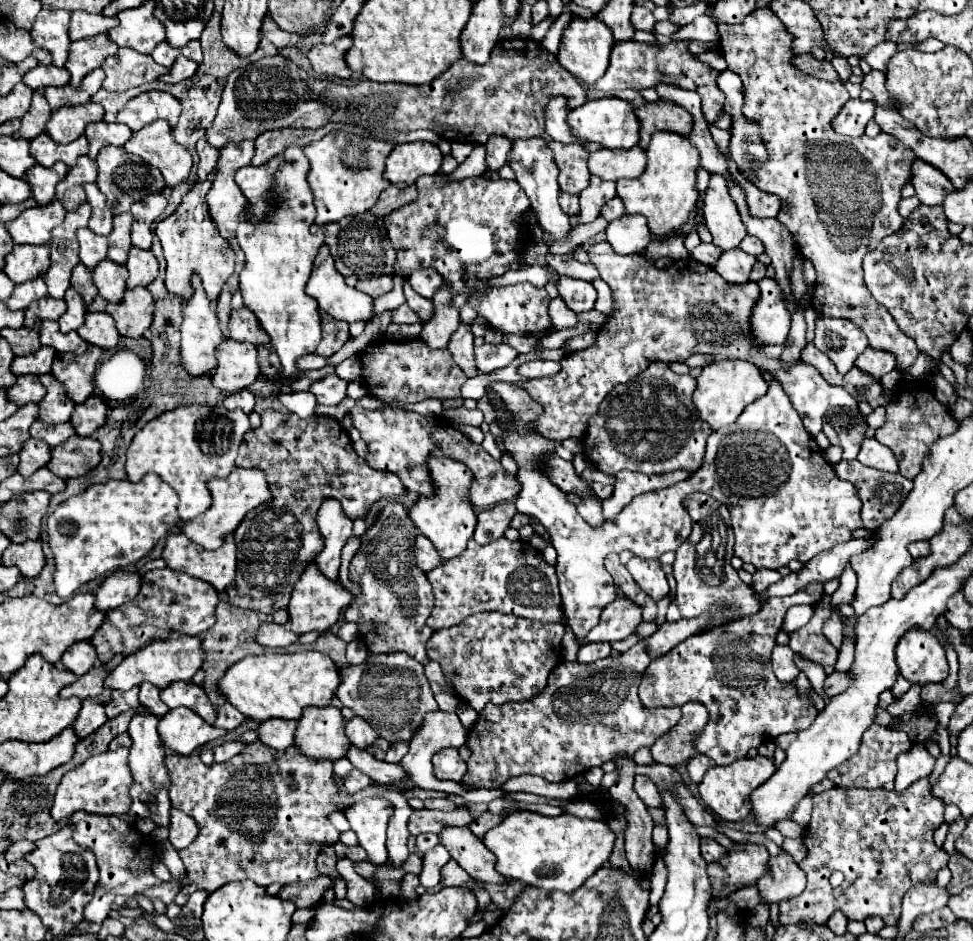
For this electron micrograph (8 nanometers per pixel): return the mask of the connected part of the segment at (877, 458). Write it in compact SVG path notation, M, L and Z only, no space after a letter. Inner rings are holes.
M866 439L862 443L862 449L858 453L858 461L864 465L870 465L874 469L892 471L892 473L898 471L898 461L896 461L894 453L890 453L890 449L886 449L876 439Z

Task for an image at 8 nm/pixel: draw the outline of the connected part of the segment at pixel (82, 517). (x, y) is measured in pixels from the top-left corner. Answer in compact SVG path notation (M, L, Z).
M148 473L138 483L132 483L128 479L122 481L110 479L106 483L96 483L90 485L84 493L60 503L48 517L48 543L56 559L54 571L56 593L60 597L72 597L84 583L108 575L130 563L136 563L138 559L148 555L152 547L158 543L158 539L164 537L174 525L178 525L180 517L176 507L178 507L176 491L168 483L164 483L156 473Z

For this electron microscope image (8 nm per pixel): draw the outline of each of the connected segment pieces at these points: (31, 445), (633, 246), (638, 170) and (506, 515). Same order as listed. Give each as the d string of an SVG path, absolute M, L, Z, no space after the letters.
M28 439L18 455L20 455L18 473L30 477L36 469L44 467L50 461L50 447L42 439Z
M624 215L606 227L606 241L618 255L634 255L648 247L652 241L646 217Z
M638 145L632 149L602 149L588 157L588 169L606 181L634 179L646 169L646 151Z
M502 503L502 505L496 505L494 509L486 509L478 513L478 525L474 531L474 539L478 541L478 545L486 545L502 537L516 513L518 511L514 503Z

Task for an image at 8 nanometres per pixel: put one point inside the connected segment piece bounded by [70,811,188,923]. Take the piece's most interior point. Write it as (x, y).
(124, 856)

